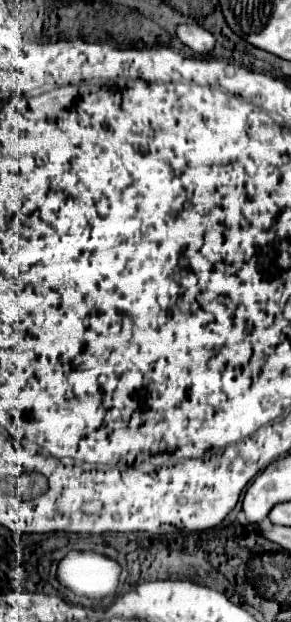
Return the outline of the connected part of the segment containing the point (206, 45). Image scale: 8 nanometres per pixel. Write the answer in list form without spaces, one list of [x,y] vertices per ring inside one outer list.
[[[180,25],[176,29],[176,35],[184,45],[188,45],[196,53],[210,53],[214,49],[212,33],[204,31],[198,25]]]

